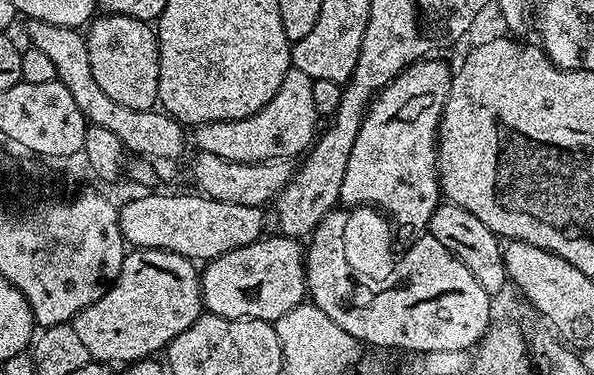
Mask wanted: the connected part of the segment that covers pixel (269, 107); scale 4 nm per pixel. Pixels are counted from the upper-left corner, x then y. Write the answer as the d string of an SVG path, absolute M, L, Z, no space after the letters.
M290 68L278 88L278 92L258 112L246 116L242 120L226 120L225 122L208 122L205 126L195 127L197 151L205 150L214 156L222 156L222 160L231 162L265 162L275 158L295 159L303 155L311 147L317 137L316 122L318 115L314 108L314 95L312 93L312 78L306 76L306 72L298 72L295 68Z

